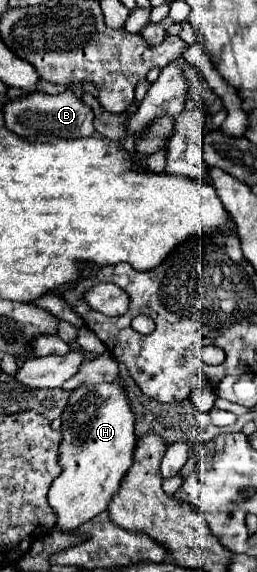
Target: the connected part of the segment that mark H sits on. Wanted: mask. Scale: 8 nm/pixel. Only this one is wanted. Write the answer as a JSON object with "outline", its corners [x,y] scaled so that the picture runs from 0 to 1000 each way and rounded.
{"outline":[[[479,664],[370,675],[315,675],[284,682],[268,706],[237,727],[237,794],[230,811],[245,815],[237,832],[191,853],[191,885],[222,909],[214,923],[284,930],[385,895],[416,892],[432,867],[463,857],[463,846],[518,808],[525,787],[525,724],[510,720]]]}

